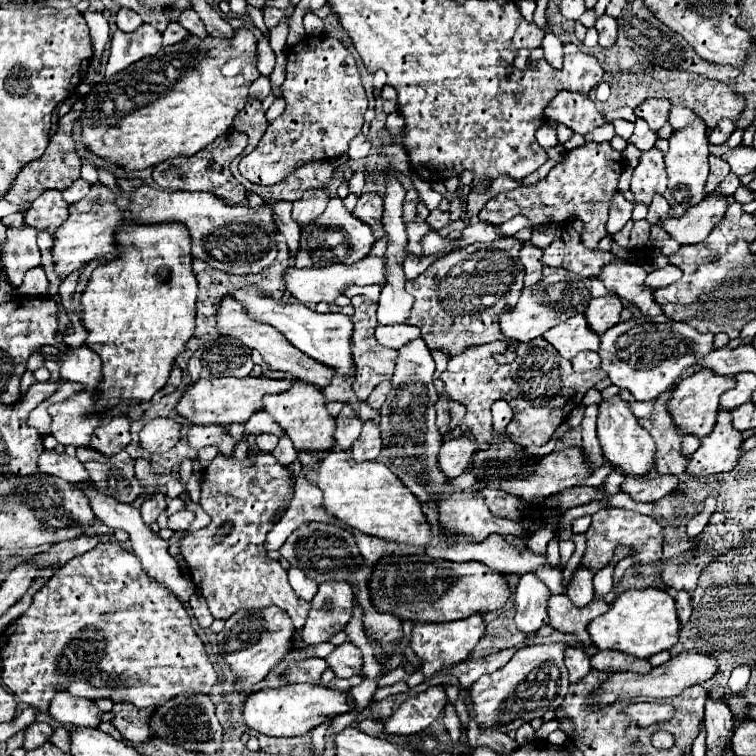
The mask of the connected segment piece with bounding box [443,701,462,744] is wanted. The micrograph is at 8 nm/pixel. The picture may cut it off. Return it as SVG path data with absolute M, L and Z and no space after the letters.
M447 702L444 708L445 718L443 719L446 730L450 733L450 738L454 744L459 742L461 736L462 723L451 702Z

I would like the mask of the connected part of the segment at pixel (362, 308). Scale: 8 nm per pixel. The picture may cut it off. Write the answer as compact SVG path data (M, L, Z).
M365 296L351 298L351 304L355 306L355 314L353 314L353 324L355 324L355 330L353 330L353 360L355 360L355 366L357 366L357 374L355 374L355 382L353 382L353 392L355 392L359 402L365 402L367 396L371 394L371 390L379 382L391 380L391 376L395 372L397 350L379 346L375 336L373 336L375 334L375 326L377 326L377 322L375 322L377 320L377 316L375 316L377 304L367 300Z

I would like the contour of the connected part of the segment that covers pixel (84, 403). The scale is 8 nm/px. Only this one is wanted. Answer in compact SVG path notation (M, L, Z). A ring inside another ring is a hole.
M79 392L65 400L63 404L53 404L49 408L49 414L53 418L51 422L51 434L57 438L63 446L89 446L91 436L97 426L101 426L101 416L93 410L95 398L89 392Z

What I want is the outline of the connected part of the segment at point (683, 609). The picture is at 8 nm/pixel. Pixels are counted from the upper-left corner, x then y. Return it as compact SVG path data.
M679 590L675 594L675 602L677 602L677 614L679 614L681 624L687 624L691 616L691 594L687 590Z

